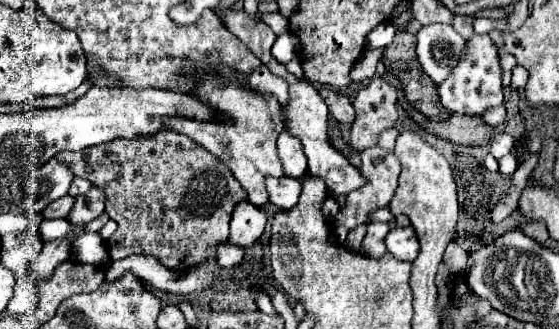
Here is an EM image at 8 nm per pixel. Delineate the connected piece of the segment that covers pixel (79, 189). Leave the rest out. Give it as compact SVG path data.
M75 176L71 183L71 189L69 189L69 195L81 195L81 193L87 193L93 185L89 183L87 179Z

